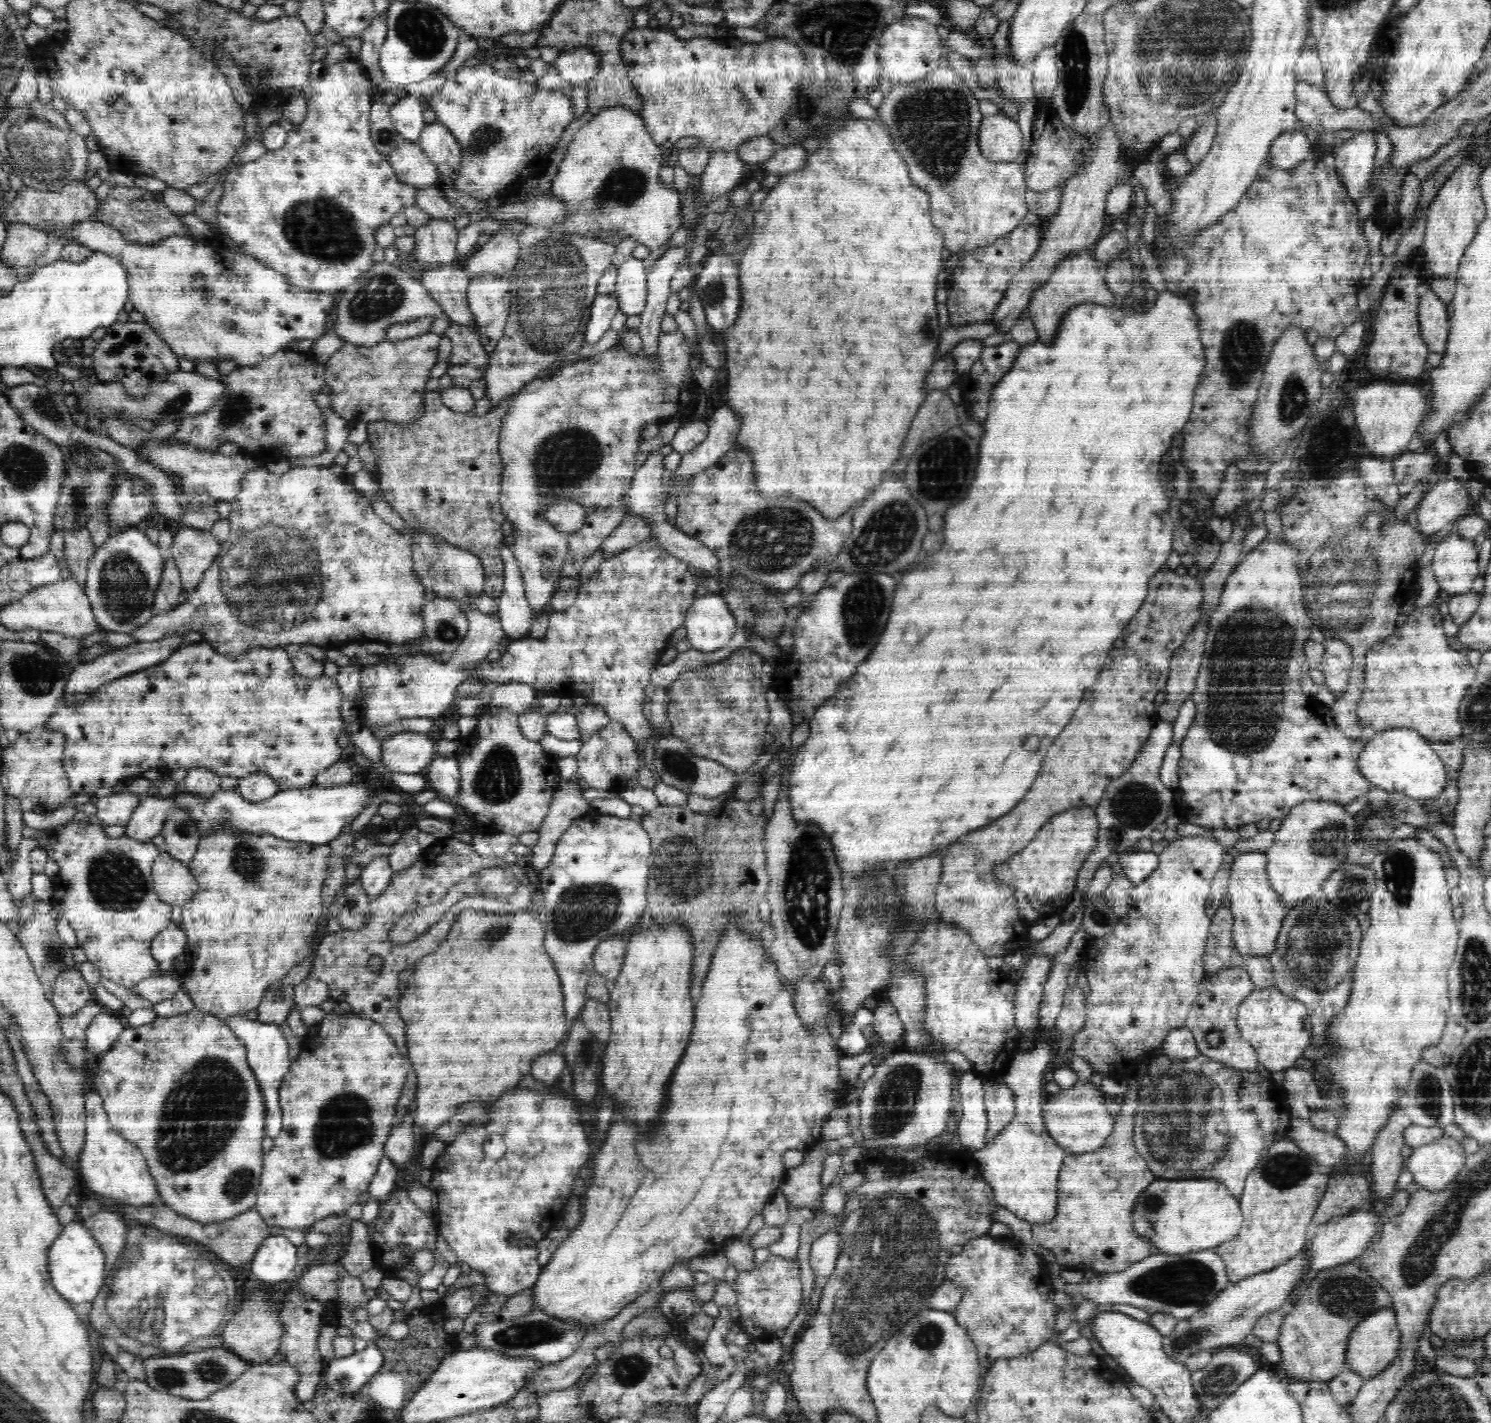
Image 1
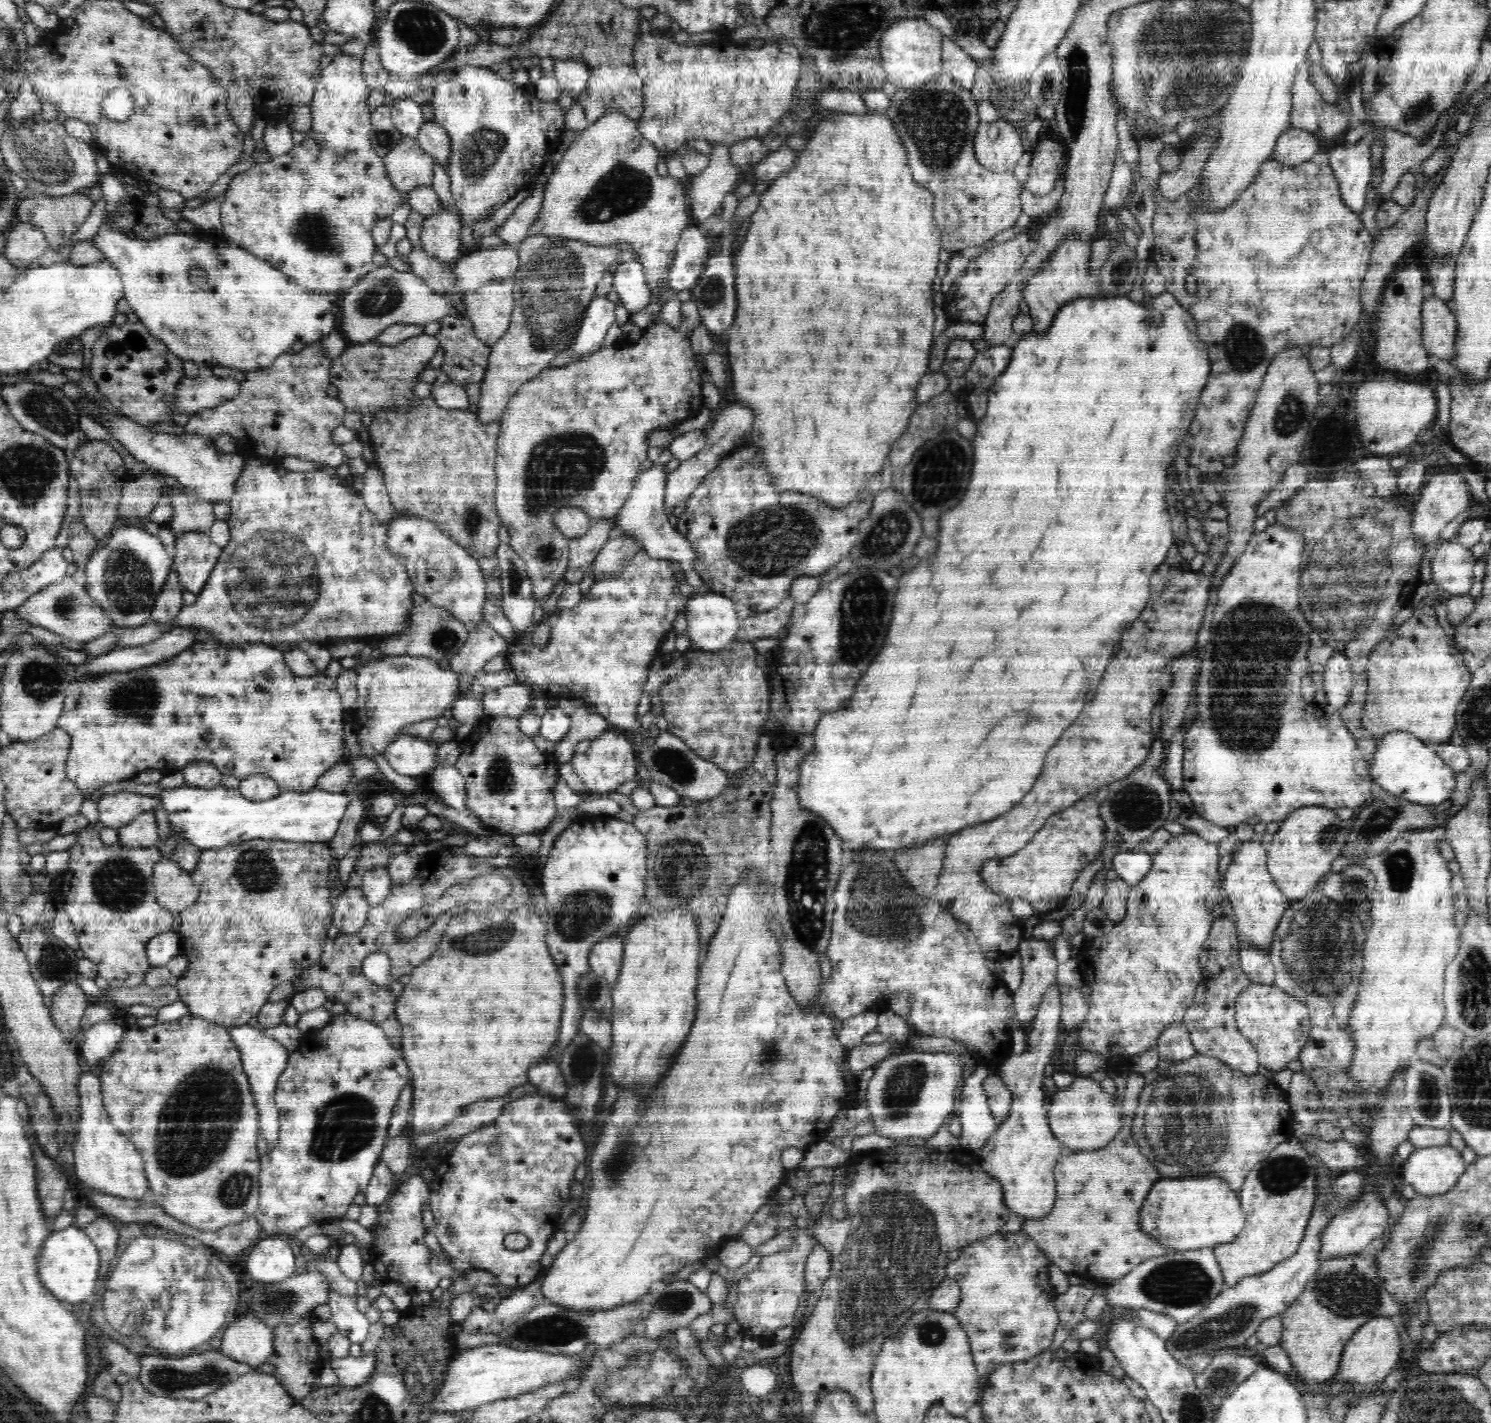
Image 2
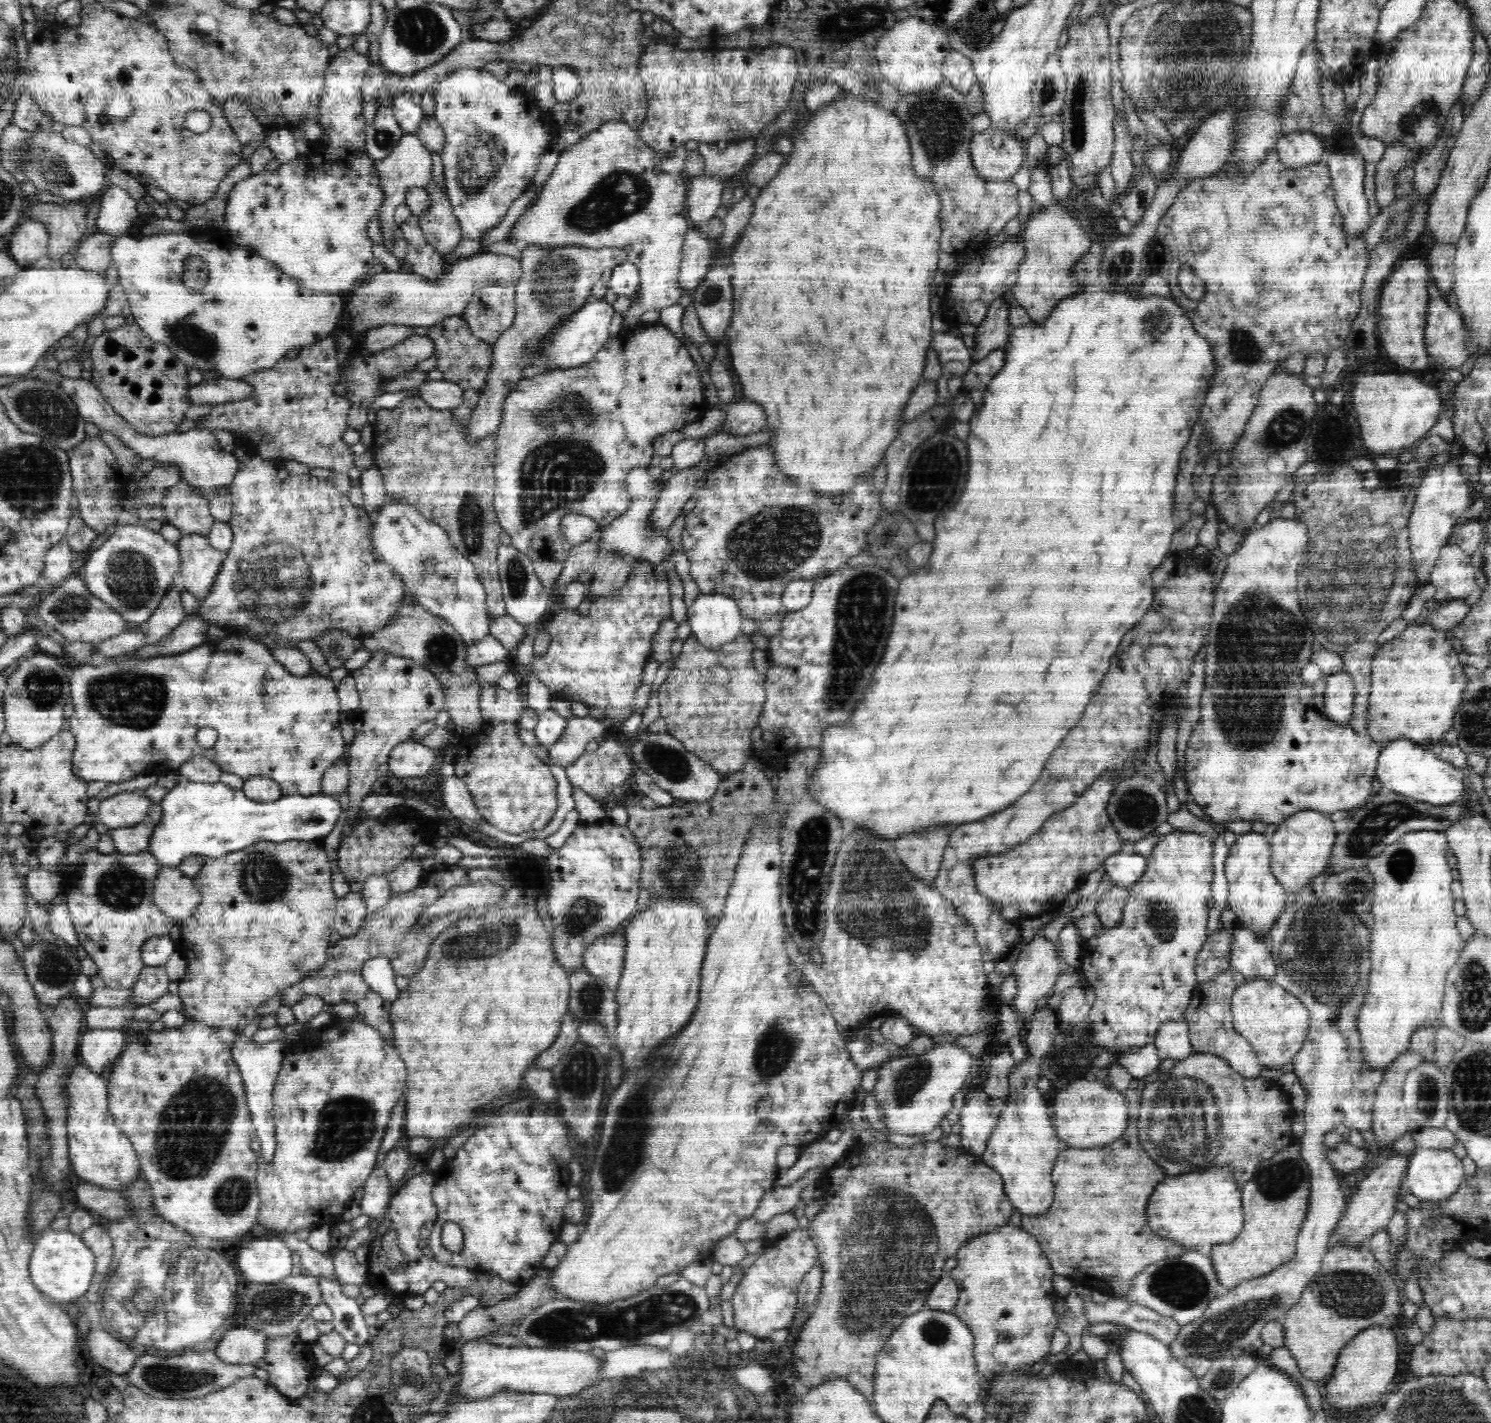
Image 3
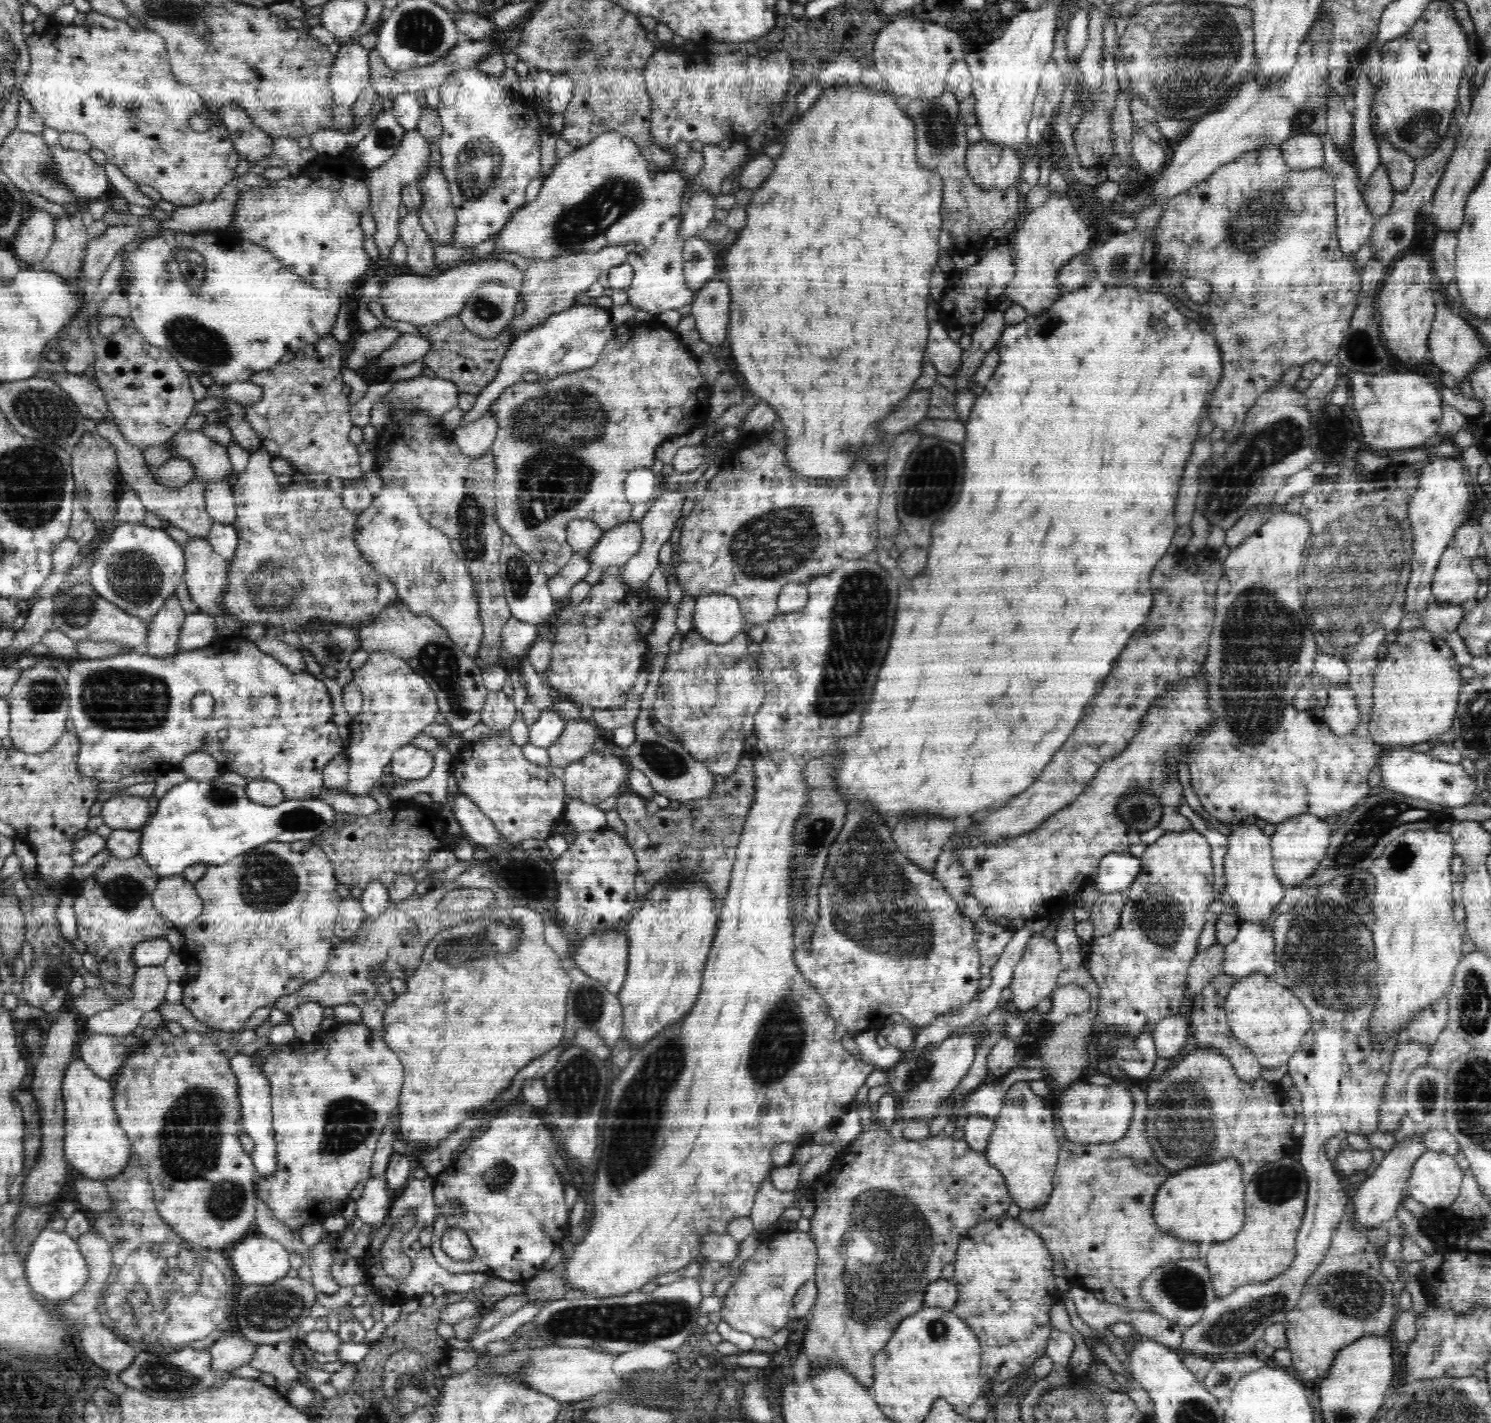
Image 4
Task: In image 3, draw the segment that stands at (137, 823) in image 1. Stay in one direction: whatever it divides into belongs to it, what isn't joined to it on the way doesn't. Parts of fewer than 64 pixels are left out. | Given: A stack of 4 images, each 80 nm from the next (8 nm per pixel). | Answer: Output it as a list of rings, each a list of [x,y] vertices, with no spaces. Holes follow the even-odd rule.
[[[147,819],[140,824],[111,829],[115,850],[124,854],[138,853],[149,845],[154,825]]]

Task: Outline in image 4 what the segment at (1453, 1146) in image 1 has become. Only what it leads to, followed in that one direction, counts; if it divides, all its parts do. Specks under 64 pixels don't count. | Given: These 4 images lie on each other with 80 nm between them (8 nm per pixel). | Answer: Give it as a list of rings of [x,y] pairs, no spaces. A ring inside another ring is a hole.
[[[1426,1150],[1412,1166],[1406,1194],[1430,1210],[1448,1208],[1458,1197],[1463,1176],[1450,1153]]]

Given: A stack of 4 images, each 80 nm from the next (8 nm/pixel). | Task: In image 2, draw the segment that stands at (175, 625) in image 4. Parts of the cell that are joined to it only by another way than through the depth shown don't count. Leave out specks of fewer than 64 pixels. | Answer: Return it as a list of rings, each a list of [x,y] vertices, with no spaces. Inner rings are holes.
[[[172,570],[166,578],[166,583],[159,593],[158,599],[152,607],[150,622],[172,622],[181,608],[184,607],[182,595],[184,589],[180,585],[178,572]]]

